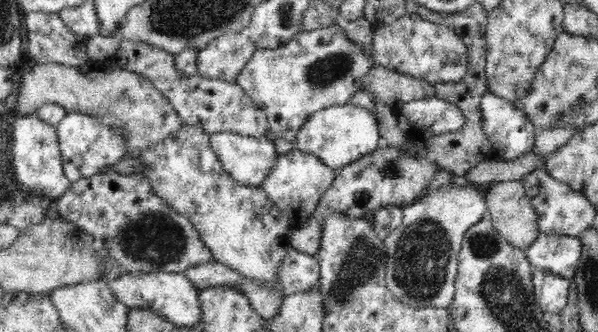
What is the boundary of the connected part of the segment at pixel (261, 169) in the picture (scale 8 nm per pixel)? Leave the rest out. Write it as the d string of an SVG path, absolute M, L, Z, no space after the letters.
M233 132L210 134L222 167L241 186L260 188L271 167L277 161L276 150L269 141L255 141L252 137Z

